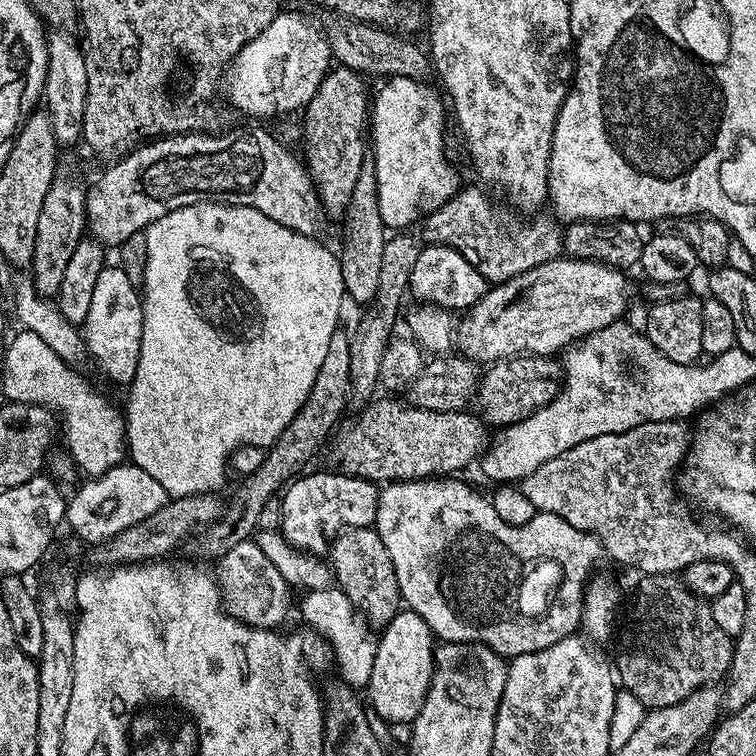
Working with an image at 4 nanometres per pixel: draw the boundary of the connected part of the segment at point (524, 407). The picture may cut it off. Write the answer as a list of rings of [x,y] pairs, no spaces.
[[[511,356],[497,360],[483,369],[476,385],[475,407],[484,423],[503,430],[533,416],[549,404],[562,387],[562,364],[551,356]]]

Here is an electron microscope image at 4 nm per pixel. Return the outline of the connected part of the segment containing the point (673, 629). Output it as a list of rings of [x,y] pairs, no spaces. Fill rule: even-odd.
[[[679,575],[644,576],[636,588],[636,597],[632,600],[632,637],[624,648],[624,653],[614,663],[618,673],[618,684],[623,691],[634,694],[645,709],[674,706],[682,702],[699,688],[717,683],[716,679],[727,673],[732,661],[733,637],[727,636],[718,622],[714,622],[709,601],[702,600],[684,585]]]

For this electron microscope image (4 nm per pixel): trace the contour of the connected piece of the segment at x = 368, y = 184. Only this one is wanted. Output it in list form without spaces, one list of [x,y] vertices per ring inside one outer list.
[[[365,166],[358,174],[358,182],[354,182],[354,194],[348,203],[348,210],[342,217],[344,236],[348,245],[339,249],[342,282],[347,299],[359,306],[367,306],[376,298],[380,271],[382,270],[382,250],[386,239],[386,229],[382,216],[378,214],[378,194],[376,193],[376,170]]]

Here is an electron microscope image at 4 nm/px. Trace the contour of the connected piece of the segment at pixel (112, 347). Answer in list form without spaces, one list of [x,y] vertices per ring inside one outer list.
[[[106,266],[102,274],[98,274],[98,283],[94,285],[94,298],[90,301],[90,314],[86,314],[82,325],[82,335],[88,345],[89,357],[116,384],[131,385],[134,370],[138,370],[138,358],[142,350],[142,322],[144,321],[144,301],[141,293],[130,286],[130,278],[126,278],[123,268]]]

